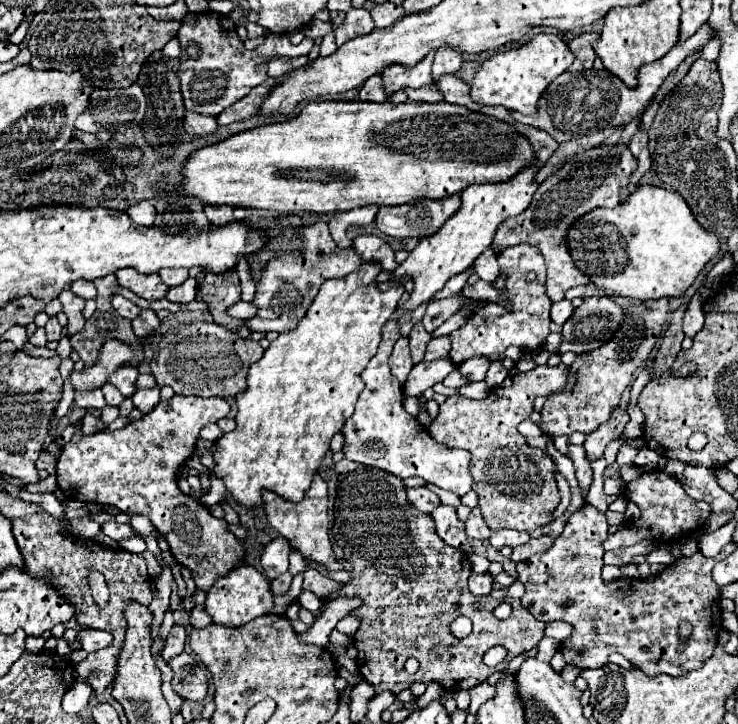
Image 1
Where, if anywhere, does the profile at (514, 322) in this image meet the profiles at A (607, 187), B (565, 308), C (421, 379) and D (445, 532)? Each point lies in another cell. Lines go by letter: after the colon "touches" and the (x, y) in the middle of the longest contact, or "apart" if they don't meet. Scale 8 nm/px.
A: touches (544, 263)
B: touches (549, 311)
C: touches (452, 360)
D: apart

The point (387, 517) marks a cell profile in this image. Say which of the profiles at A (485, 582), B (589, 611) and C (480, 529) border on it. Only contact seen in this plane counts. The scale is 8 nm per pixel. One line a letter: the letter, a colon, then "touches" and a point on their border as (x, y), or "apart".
A: touches (471, 591)
B: touches (530, 612)
C: apart

